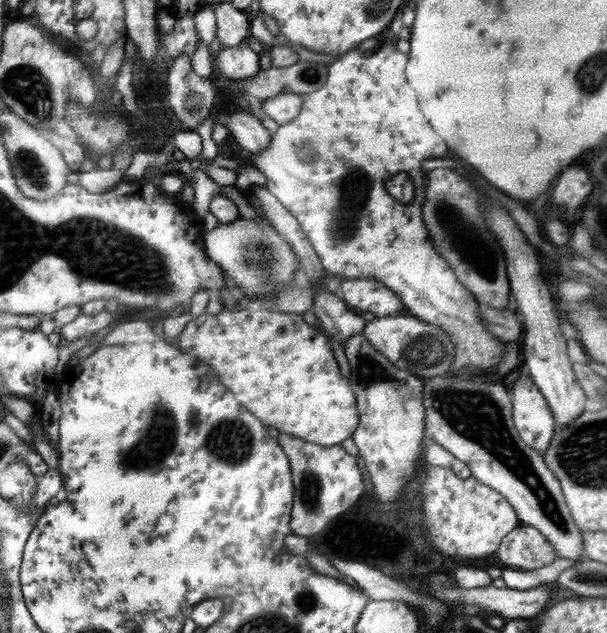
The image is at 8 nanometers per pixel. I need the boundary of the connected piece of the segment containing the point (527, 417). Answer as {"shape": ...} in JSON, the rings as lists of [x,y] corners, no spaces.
{"shape":[[[522,374],[514,382],[510,400],[513,404],[513,423],[520,438],[543,456],[550,446],[552,429],[542,393],[528,376]]]}

